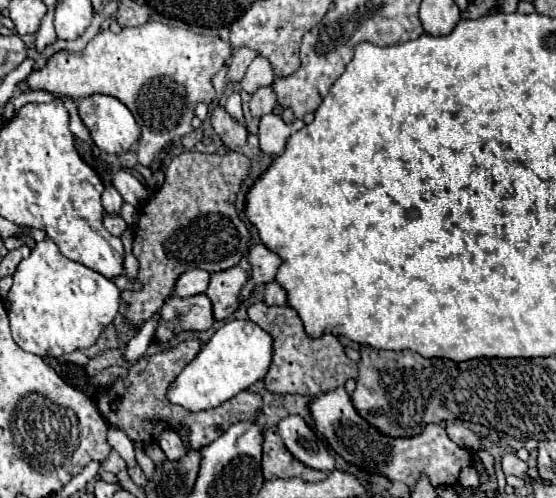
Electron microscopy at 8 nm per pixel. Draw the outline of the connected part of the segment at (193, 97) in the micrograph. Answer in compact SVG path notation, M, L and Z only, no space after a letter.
M150 19L136 28L122 28L120 34L110 30L100 30L84 50L80 52L58 52L54 54L44 70L32 72L26 80L32 90L48 90L60 96L72 96L74 100L92 96L92 94L108 94L118 98L128 106L134 114L138 126L142 128L140 146L138 146L138 162L142 166L150 166L156 152L160 152L174 138L182 138L192 132L194 108L198 102L212 104L216 100L216 92L212 86L212 76L224 66L224 62L232 56L232 48L222 38L214 36L216 29L185 25L183 27L166 26L160 21Z

